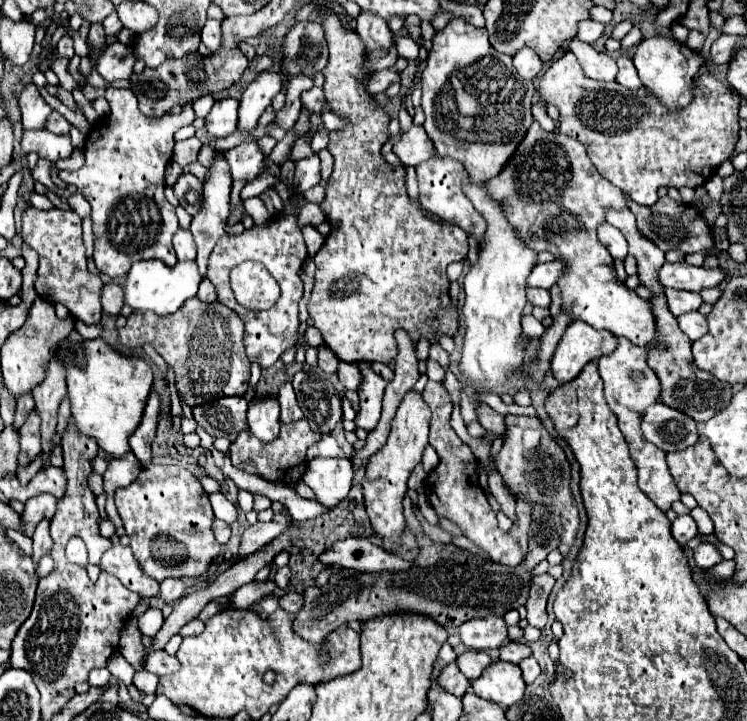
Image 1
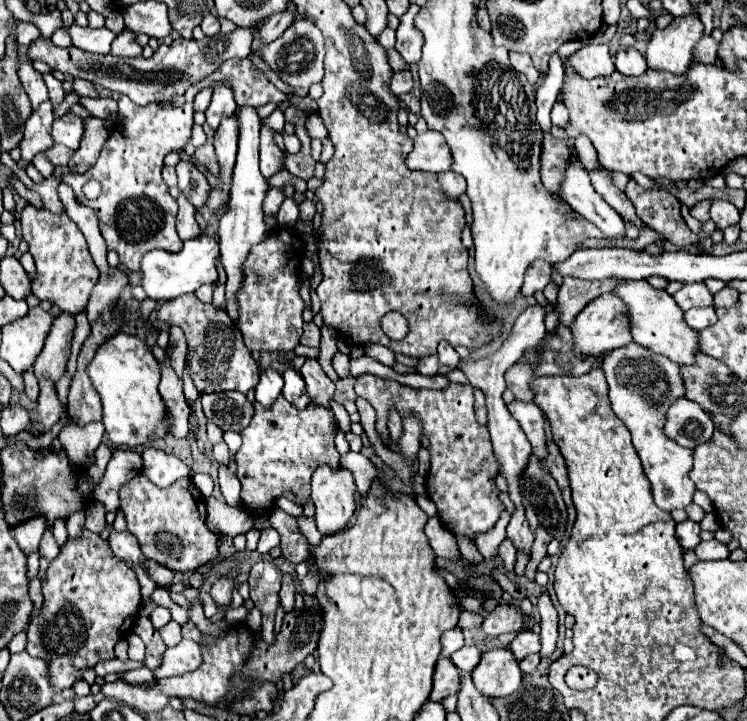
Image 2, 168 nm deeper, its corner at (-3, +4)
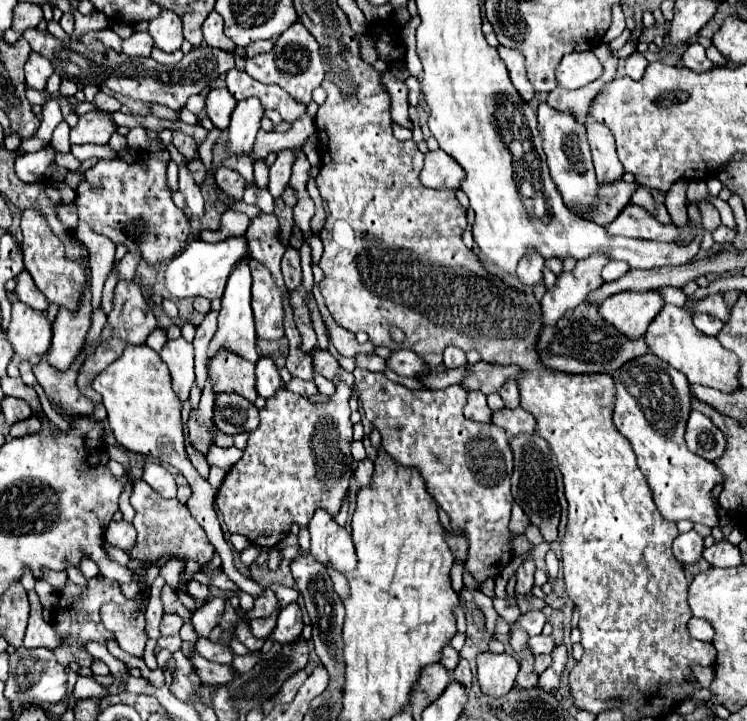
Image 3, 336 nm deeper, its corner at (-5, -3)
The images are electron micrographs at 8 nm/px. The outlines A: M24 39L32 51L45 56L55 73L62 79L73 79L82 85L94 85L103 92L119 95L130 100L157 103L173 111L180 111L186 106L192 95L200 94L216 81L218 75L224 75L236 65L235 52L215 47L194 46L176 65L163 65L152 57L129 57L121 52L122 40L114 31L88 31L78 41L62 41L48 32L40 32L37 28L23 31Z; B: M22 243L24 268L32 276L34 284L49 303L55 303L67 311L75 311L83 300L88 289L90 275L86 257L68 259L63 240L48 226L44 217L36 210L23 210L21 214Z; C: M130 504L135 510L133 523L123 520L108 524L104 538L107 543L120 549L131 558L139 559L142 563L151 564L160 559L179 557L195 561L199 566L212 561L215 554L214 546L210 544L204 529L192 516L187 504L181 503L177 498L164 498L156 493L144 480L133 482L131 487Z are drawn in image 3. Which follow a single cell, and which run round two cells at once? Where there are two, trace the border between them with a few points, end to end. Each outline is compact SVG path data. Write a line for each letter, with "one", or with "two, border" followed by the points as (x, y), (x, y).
A: two, border (78, 42), (99, 41), (120, 52)
B: one
C: two, border (133, 523), (136, 538), (134, 546), (129, 553)

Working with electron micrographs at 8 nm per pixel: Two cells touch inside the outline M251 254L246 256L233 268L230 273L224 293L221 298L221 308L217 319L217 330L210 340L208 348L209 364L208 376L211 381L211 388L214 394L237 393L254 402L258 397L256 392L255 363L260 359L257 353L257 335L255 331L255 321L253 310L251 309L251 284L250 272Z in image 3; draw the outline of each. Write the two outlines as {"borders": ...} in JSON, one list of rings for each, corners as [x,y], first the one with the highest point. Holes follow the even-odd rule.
{"borders":[[[[251,254],[246,256],[233,268],[230,273],[224,293],[221,298],[221,308],[217,319],[217,330],[210,340],[210,346],[208,348],[208,357],[212,358],[219,349],[228,349],[238,355],[241,355],[247,361],[257,363],[260,359],[259,353],[257,353],[257,335],[255,331],[255,321],[253,317],[253,310],[251,309],[251,284],[252,277],[250,272]]],[[[219,349],[209,359],[207,366],[214,394],[237,393],[251,402],[258,397],[255,387],[255,363],[247,361],[241,355],[228,349]]]]}

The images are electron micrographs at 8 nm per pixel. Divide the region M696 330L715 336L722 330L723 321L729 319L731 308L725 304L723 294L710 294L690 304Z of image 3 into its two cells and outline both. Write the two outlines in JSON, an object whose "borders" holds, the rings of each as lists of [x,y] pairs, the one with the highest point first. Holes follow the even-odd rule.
{"borders":[[[[710,294],[705,298],[693,300],[690,304],[692,314],[705,313],[707,315],[713,315],[721,322],[729,319],[731,308],[725,304],[723,294]]],[[[695,313],[692,316],[693,326],[704,335],[715,336],[722,330],[723,322],[713,315]]]]}

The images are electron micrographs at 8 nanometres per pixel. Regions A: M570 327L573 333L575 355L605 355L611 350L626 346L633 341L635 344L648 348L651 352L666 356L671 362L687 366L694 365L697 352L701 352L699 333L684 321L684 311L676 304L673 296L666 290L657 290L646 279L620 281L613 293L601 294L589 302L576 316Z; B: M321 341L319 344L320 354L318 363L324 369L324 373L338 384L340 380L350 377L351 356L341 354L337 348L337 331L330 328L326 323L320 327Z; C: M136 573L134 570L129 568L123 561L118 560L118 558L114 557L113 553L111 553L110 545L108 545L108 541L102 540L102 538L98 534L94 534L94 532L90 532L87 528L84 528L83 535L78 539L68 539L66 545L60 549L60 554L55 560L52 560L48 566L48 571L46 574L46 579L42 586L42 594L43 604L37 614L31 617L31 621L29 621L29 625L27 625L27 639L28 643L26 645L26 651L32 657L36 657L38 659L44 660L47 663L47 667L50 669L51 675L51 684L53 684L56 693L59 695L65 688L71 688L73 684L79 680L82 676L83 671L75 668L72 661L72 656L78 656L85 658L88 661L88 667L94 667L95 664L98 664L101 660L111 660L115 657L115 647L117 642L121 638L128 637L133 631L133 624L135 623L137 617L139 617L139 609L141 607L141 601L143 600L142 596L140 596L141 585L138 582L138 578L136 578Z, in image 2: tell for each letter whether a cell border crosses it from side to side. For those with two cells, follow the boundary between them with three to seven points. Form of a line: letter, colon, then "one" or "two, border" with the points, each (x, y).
A: two, border (612, 293), (626, 306), (626, 318), (633, 340)
B: two, border (337, 351), (331, 358), (331, 365), (334, 373), (340, 379)
C: one

